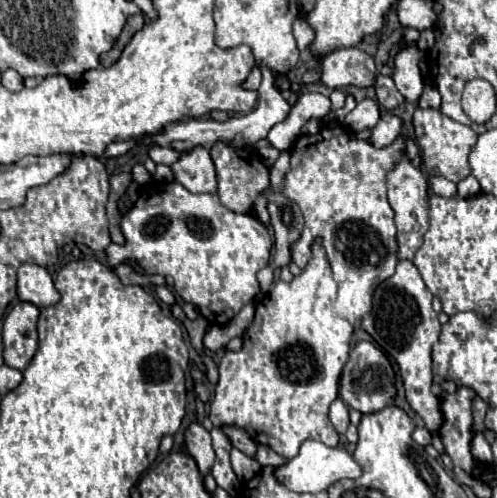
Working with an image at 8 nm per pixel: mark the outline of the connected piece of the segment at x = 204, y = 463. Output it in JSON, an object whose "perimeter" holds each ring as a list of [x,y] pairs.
{"perimeter":[[[193,423],[185,433],[185,443],[187,443],[189,455],[197,461],[201,475],[209,475],[211,467],[215,463],[215,451],[211,445],[211,435],[199,423]]]}

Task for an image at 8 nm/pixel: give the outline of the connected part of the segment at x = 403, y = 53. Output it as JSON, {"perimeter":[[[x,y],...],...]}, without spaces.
{"perimeter":[[[417,45],[401,47],[395,55],[395,67],[393,67],[393,81],[401,95],[407,101],[417,101],[423,91],[423,79],[419,71],[419,61],[423,59],[423,51]]]}

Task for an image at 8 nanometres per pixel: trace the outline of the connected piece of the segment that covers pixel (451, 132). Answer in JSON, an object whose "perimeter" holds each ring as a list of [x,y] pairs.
{"perimeter":[[[419,107],[415,109],[413,115],[413,127],[415,127],[415,143],[421,149],[423,165],[429,175],[441,175],[453,183],[459,183],[471,173],[469,153],[471,147],[475,147],[475,139],[477,139],[477,133],[471,127],[449,119],[437,109],[419,109]]]}

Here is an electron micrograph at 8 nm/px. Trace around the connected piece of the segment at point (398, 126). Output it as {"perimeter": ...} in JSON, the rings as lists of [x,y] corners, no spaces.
{"perimeter":[[[383,113],[379,123],[373,127],[373,135],[369,137],[369,141],[375,147],[387,147],[397,139],[397,135],[401,135],[401,131],[403,131],[403,119],[393,113]]]}

